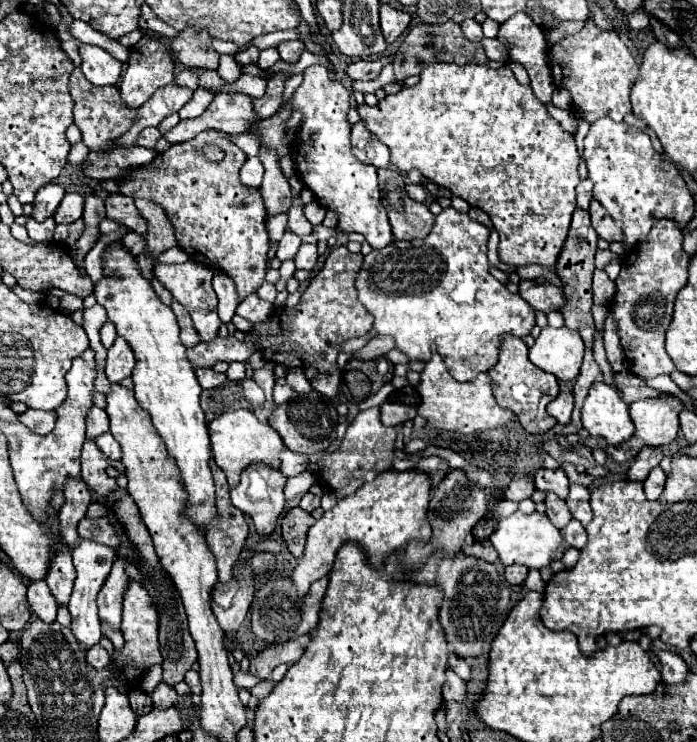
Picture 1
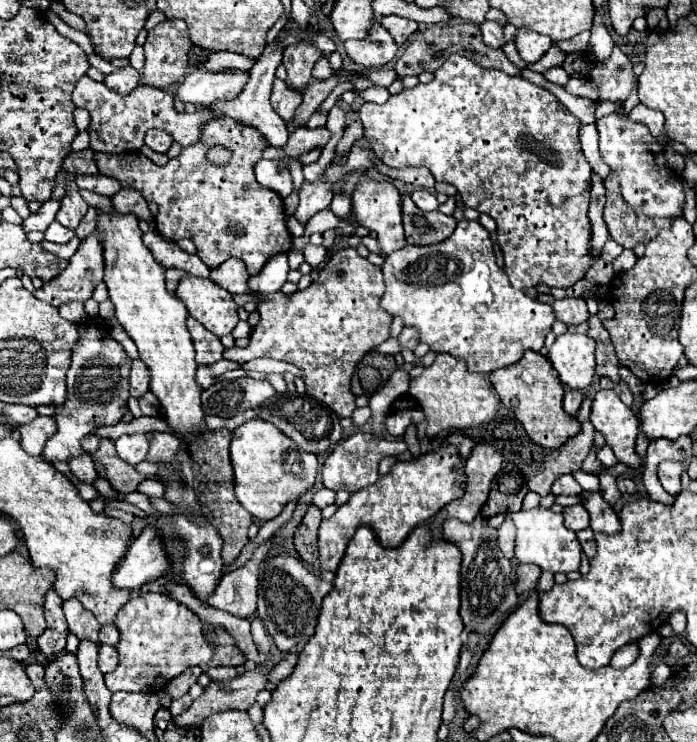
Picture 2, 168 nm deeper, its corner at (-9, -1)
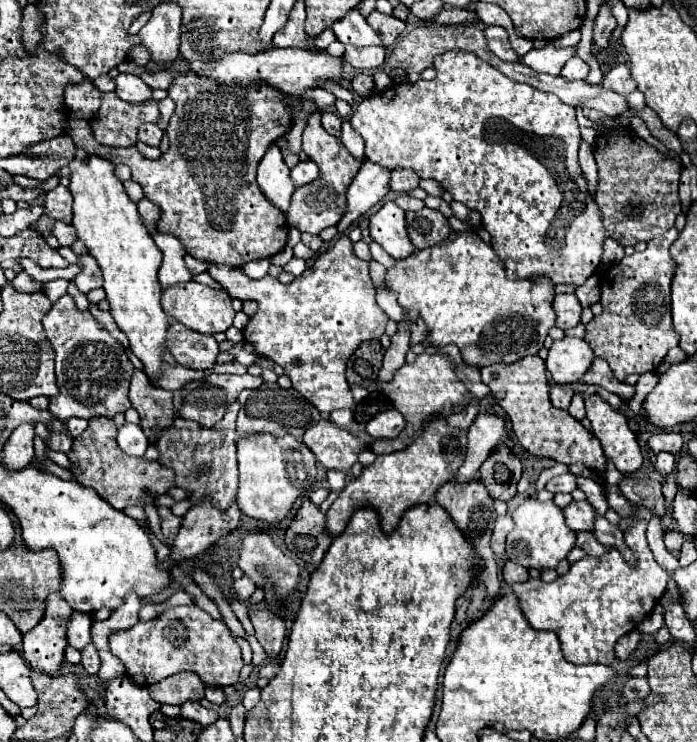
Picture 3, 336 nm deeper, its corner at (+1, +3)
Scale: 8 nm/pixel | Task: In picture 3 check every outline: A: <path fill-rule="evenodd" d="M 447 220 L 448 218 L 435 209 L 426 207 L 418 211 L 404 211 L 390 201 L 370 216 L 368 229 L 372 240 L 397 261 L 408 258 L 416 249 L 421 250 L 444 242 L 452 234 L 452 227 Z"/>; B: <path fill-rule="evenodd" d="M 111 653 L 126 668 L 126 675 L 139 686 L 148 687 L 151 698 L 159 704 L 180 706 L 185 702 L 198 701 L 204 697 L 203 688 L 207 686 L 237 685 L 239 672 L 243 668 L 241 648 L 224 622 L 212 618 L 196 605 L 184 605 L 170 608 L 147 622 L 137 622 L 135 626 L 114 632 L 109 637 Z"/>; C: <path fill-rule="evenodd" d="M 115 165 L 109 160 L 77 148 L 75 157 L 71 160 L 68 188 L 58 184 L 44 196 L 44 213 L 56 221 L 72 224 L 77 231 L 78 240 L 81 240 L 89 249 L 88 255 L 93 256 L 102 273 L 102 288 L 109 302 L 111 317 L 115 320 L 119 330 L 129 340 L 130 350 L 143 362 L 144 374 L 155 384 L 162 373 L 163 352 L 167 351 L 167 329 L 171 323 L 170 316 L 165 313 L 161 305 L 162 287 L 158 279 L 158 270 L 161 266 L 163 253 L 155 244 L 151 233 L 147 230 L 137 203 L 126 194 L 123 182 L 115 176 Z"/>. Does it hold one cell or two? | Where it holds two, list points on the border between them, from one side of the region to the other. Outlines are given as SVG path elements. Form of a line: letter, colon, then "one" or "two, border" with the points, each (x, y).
A: two, border (406, 211), (405, 229), (409, 241), (415, 249)
B: two, border (204, 684), (194, 673), (180, 671), (148, 687)
C: two, border (68, 187), (72, 198), (72, 223)

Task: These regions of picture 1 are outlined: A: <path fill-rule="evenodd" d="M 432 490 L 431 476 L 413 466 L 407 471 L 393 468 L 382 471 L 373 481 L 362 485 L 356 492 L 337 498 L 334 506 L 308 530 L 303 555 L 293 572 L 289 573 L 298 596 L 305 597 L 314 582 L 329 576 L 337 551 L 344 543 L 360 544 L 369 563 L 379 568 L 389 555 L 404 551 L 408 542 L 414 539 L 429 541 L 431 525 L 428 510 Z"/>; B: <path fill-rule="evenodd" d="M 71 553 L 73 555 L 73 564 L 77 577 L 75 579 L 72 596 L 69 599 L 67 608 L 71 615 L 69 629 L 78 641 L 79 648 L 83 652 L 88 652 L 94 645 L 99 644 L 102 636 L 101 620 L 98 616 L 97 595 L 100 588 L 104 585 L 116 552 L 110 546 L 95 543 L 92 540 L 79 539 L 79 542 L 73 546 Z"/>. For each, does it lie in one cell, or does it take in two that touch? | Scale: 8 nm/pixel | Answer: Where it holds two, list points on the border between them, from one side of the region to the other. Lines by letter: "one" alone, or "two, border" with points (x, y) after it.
A: one
B: one

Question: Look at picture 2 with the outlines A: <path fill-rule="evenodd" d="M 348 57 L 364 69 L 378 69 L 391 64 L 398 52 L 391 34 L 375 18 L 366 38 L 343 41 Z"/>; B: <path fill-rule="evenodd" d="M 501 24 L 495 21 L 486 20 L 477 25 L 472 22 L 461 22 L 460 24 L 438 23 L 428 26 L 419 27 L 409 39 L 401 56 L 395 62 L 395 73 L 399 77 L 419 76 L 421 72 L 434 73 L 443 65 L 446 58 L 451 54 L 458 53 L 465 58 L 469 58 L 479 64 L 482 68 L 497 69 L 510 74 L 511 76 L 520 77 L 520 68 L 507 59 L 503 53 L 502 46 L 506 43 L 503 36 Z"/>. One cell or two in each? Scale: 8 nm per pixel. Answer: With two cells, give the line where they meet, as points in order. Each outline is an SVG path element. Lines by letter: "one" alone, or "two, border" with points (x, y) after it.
A: one
B: two, border (479, 25), (482, 39), (492, 47), (501, 48)

